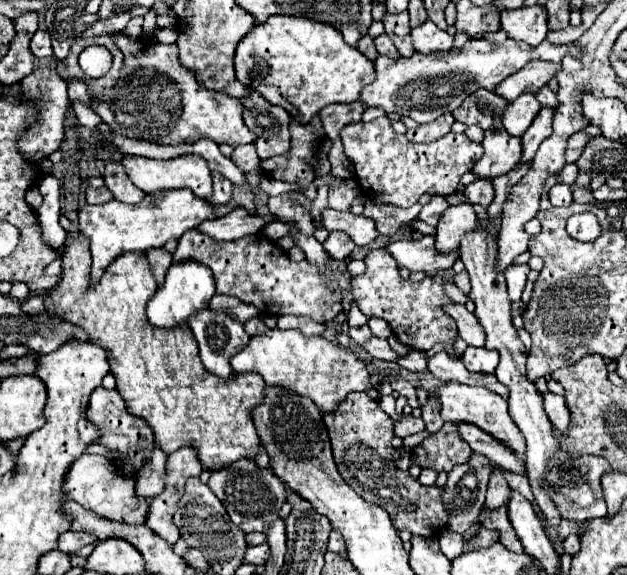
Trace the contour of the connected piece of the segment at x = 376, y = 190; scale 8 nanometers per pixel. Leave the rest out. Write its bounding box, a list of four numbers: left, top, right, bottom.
[340,116,484,208]

